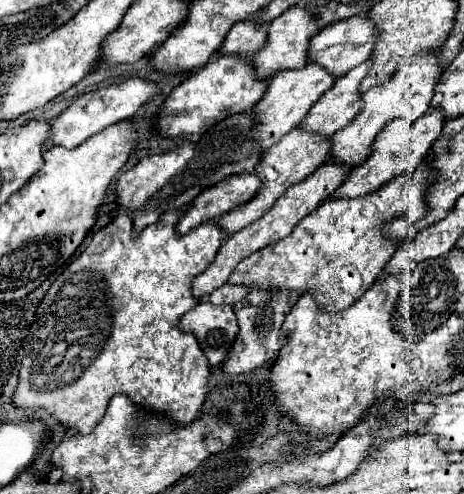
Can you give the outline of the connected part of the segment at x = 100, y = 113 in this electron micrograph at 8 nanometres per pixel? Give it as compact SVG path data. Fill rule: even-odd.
M130 78L130 80L120 80L118 84L112 84L108 88L100 88L100 90L94 90L94 92L78 96L56 118L56 122L52 122L50 136L44 142L44 150L52 148L52 146L64 146L64 148L80 146L90 136L94 136L94 134L102 132L104 128L108 128L112 124L118 124L118 122L130 118L132 114L136 114L136 110L140 106L144 106L154 94L156 94L156 84L140 80L140 78Z

